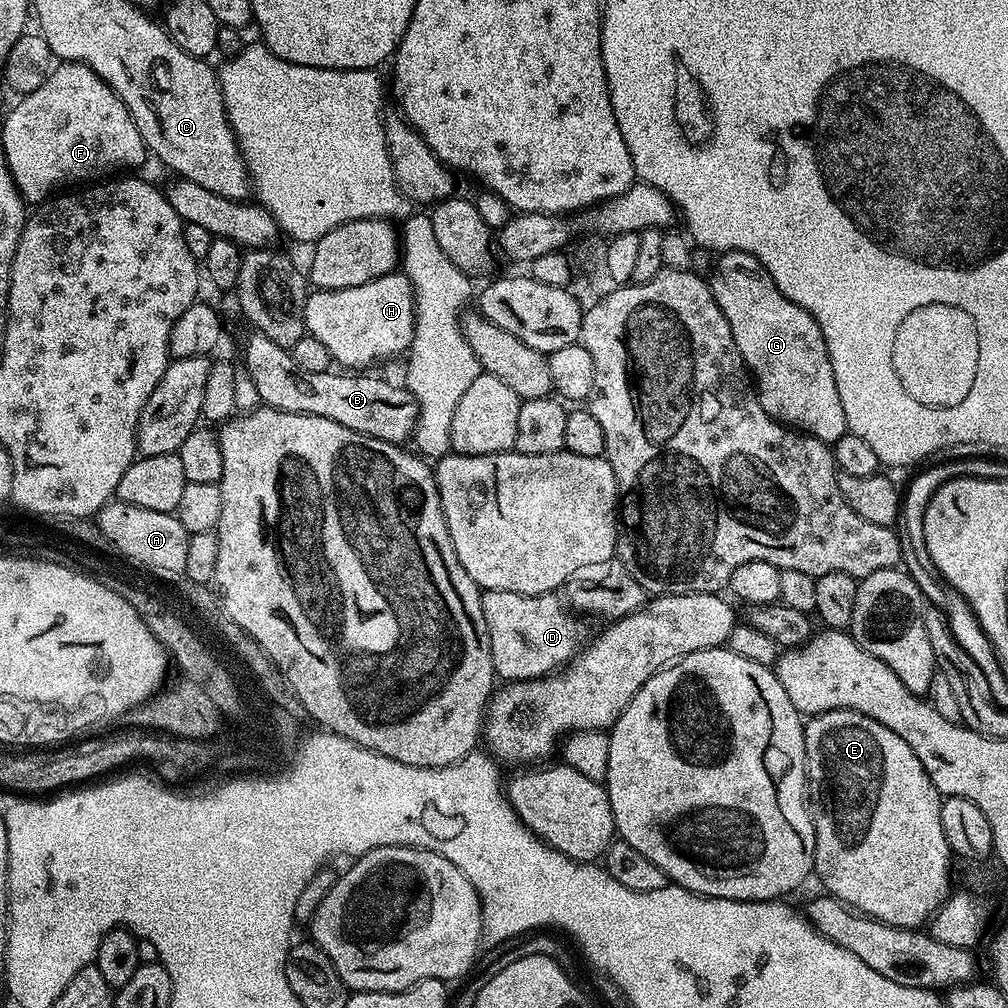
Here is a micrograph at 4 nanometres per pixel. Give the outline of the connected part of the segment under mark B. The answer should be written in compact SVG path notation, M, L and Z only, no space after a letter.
M253 331L252 337L244 344L244 368L250 381L254 382L255 389L260 395L261 405L269 408L277 408L283 412L301 412L307 416L321 416L330 418L330 422L338 422L338 426L346 426L355 432L361 432L363 436L373 436L382 442L403 445L404 439L411 437L416 431L416 419L420 413L418 402L407 388L391 384L388 380L379 380L372 374L349 374L344 370L329 370L310 374L301 372L294 362L289 349L278 346L276 342L270 342L262 333Z

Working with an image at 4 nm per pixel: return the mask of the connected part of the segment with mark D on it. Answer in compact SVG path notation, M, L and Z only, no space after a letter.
M484 590L480 593L482 614L486 618L490 650L492 651L492 667L501 681L537 680L540 676L551 676L564 667L573 656L581 651L580 624L577 613L559 595L545 594L527 596L514 594L506 590Z

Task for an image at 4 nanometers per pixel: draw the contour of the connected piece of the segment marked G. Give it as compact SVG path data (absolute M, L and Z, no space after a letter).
M745 252L723 253L711 270L710 283L714 302L718 302L718 310L722 310L726 322L730 322L734 346L738 346L758 389L762 410L787 427L816 436L823 444L835 446L838 438L842 438L848 431L848 423L846 410L842 410L842 398L838 398L838 386L834 382L828 347L816 319L802 310L802 306L790 302L790 298L786 298L786 294L774 286L774 278L770 278L762 262Z

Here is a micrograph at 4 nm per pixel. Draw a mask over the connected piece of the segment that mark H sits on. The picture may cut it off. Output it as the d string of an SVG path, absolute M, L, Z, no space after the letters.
M400 270L346 290L309 291L304 307L305 333L318 338L318 342L330 350L333 361L344 370L368 370L375 360L403 357L412 345L415 321L412 283Z

